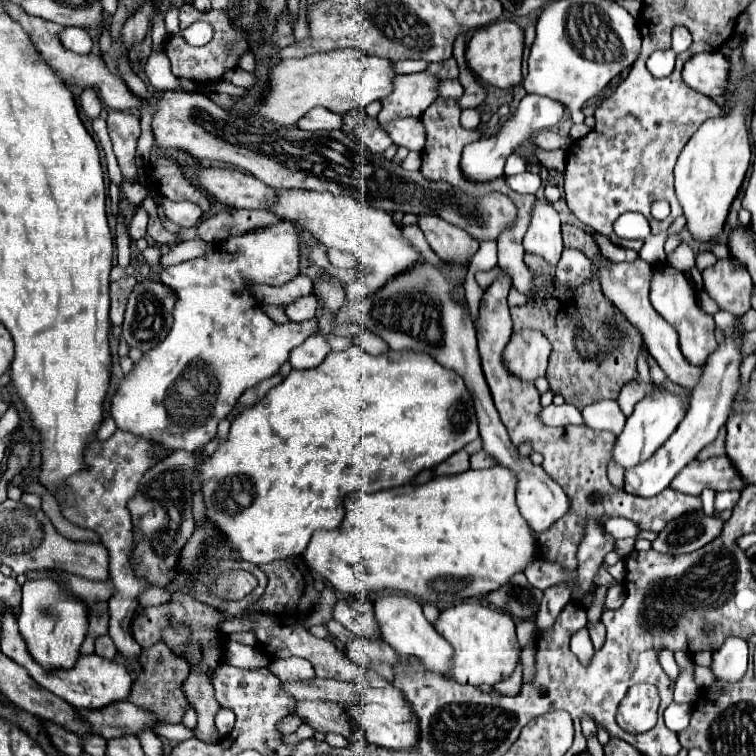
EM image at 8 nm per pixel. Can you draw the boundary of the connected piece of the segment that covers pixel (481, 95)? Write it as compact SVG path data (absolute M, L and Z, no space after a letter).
M462 62L460 66L460 82L464 86L464 96L458 100L462 108L476 108L484 102L486 98L486 88L478 82L478 78L474 76L472 70L468 70L466 62Z

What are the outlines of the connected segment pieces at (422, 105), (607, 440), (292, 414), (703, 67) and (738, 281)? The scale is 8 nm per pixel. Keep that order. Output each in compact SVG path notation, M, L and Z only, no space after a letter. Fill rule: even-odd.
M430 72L402 74L394 80L394 90L382 100L380 124L388 124L402 116L420 116L438 98L440 80Z
M504 274L500 280L496 280L492 286L486 288L482 302L480 302L480 332L478 332L478 348L482 356L482 370L486 376L486 382L490 386L494 404L498 414L502 416L502 424L506 426L510 440L520 446L528 442L536 452L544 456L544 470L546 474L562 486L562 490L570 498L570 514L566 518L560 518L556 524L550 526L550 530L538 534L540 552L544 558L560 562L564 568L574 570L578 566L576 552L582 542L582 530L586 524L586 518L598 518L598 522L604 522L612 516L624 516L634 520L642 530L654 530L660 532L668 522L674 518L680 518L682 514L694 512L702 508L700 498L676 494L676 490L666 488L664 492L656 494L654 498L638 498L634 494L626 494L624 488L616 488L610 484L607 476L607 466L611 460L612 446L616 442L612 432L592 430L588 426L566 426L566 428L548 428L540 420L540 394L532 382L518 382L514 374L506 374L506 366L502 366L502 350L506 348L506 342L512 336L512 320L506 304L506 296L512 282L510 276Z
M350 346L348 350L342 352L330 352L328 358L310 370L292 370L282 384L272 388L258 404L246 408L240 412L228 432L228 440L218 442L218 448L212 456L208 456L204 462L198 464L198 482L202 486L202 496L206 504L206 518L212 522L212 526L218 526L222 534L228 540L228 546L240 554L240 560L252 562L252 564L268 564L274 560L286 560L292 556L300 556L314 530L334 530L340 526L344 518L344 508L342 500L346 494L360 490L360 492L378 492L378 490L388 490L396 486L404 486L414 476L426 468L432 468L440 462L444 462L448 456L454 452L462 450L466 444L478 438L478 422L472 406L472 396L464 386L464 380L454 374L452 370L440 366L434 358L422 352L396 352L390 350L382 356L372 356L364 352L360 346Z
M702 52L686 62L682 80L692 90L706 94L708 98L718 98L728 94L728 74L730 60L722 52Z
M718 260L702 272L704 290L718 302L720 310L744 314L750 310L750 274L744 268L734 268L728 260Z

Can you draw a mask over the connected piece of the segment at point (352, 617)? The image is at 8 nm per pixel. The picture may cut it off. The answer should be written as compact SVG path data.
M348 598L348 602L336 602L334 620L344 624L358 638L380 640L374 606L366 598Z

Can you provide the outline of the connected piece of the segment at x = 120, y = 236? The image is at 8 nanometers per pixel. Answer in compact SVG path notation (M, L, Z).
M118 216L118 228L116 228L116 248L118 248L118 266L126 268L130 262L130 236L122 228L124 218Z

